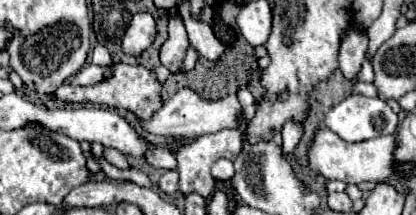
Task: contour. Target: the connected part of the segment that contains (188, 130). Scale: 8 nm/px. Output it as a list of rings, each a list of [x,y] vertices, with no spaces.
[[[182,89],[180,93],[176,93],[170,101],[166,101],[150,119],[138,119],[138,125],[142,127],[142,131],[150,133],[150,135],[158,135],[163,137],[163,142],[172,142],[183,138],[194,139],[206,133],[216,133],[224,127],[236,127],[236,115],[242,109],[240,101],[232,95],[220,99],[220,101],[204,101],[202,97],[196,97],[196,93],[192,93],[192,89]]]

